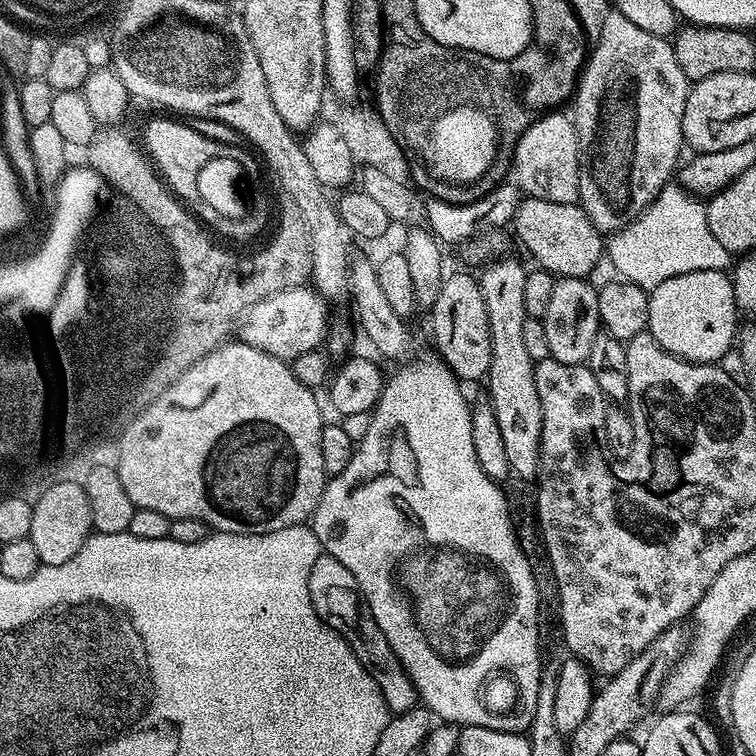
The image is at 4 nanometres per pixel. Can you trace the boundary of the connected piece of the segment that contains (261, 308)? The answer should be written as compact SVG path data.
M311 287L294 290L293 292L284 292L284 295L275 296L275 299L262 300L257 299L249 309L246 319L239 325L238 336L241 341L274 358L285 362L293 362L299 355L315 353L315 348L325 343L329 335L328 328L328 308L325 297L317 294Z

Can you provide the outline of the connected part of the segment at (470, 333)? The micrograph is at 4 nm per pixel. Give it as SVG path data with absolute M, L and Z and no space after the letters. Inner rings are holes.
M468 272L445 275L440 282L438 298L430 309L435 351L461 382L483 381L490 370L490 322L486 318L486 302L482 298L480 281Z

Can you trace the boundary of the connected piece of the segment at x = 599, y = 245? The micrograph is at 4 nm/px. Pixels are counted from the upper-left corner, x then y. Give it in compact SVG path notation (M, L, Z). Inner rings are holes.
M533 196L521 199L510 228L516 231L525 250L536 259L535 263L541 268L547 268L557 278L591 277L594 266L606 248L602 233L594 226L594 222L590 222L579 203L546 202Z

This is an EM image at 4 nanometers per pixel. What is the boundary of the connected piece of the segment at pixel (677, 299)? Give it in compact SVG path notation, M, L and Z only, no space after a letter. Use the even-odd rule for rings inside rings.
M694 270L690 274L666 278L666 282L651 289L648 297L647 331L652 333L658 346L682 360L691 360L693 364L716 364L725 354L733 351L738 336L738 313L731 275L727 271Z

